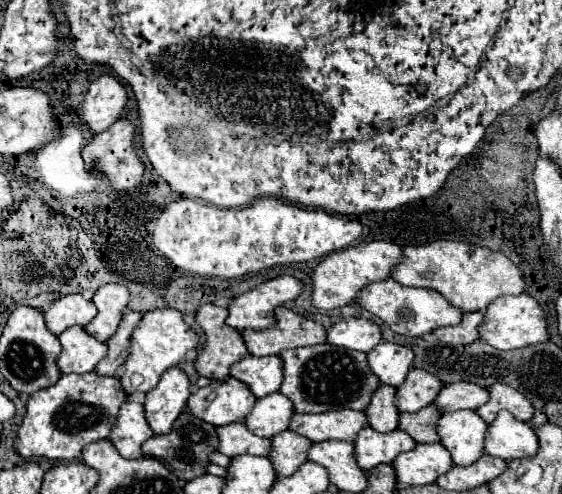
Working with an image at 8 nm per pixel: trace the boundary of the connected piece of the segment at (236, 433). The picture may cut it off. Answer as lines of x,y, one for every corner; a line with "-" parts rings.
242,422
220,426
216,432
218,432
218,452
230,458
240,454
266,456
270,450
270,442
260,436
254,436
248,428
244,428

